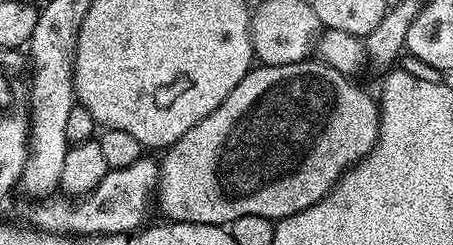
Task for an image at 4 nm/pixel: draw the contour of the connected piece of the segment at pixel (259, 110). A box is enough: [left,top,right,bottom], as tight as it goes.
[154,60,379,227]

